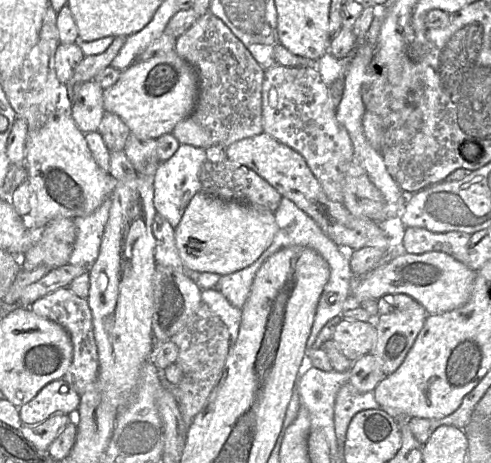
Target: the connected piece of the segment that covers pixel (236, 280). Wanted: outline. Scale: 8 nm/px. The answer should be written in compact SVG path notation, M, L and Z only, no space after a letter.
M280 239L276 243L273 240L271 244L272 247L267 252L264 251L253 264L240 271L223 275L218 280L214 289L217 288L218 291L221 291L232 306L242 309L249 296L254 277L261 265L271 255L286 248L286 246L281 247Z

